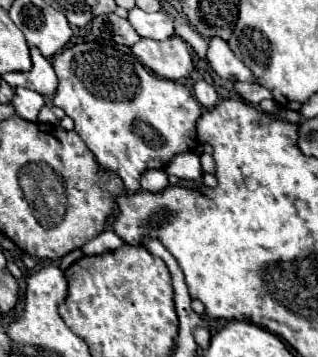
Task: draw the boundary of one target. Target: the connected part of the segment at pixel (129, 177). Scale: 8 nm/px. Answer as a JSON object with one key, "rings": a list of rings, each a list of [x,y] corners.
{"rings":[[[80,43],[54,55],[52,65],[58,75],[58,89],[52,103],[74,119],[74,131],[78,131],[102,167],[110,167],[110,171],[118,171],[118,175],[122,175],[128,191],[140,189],[140,175],[144,171],[164,169],[174,155],[188,153],[198,147],[196,121],[202,115],[202,107],[194,99],[192,91],[176,81],[152,75],[130,51],[100,43]]]}

